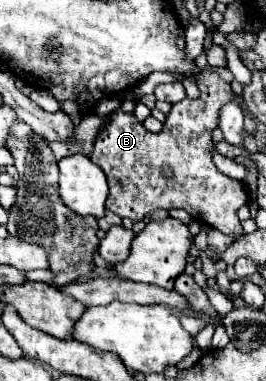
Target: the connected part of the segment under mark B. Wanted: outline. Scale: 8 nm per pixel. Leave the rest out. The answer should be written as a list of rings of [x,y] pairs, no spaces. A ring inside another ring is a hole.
[[[202,70],[198,74],[198,88],[200,88],[198,98],[194,98],[194,100],[184,98],[184,100],[172,104],[172,110],[164,122],[164,128],[158,134],[150,134],[134,118],[134,114],[126,114],[122,110],[112,112],[108,116],[104,128],[100,128],[100,132],[94,140],[94,150],[92,150],[90,160],[96,162],[96,166],[100,166],[108,178],[110,194],[106,200],[106,208],[110,212],[138,222],[156,208],[166,208],[166,210],[184,208],[190,216],[194,216],[194,220],[206,222],[212,228],[220,230],[222,234],[228,234],[228,236],[234,236],[234,240],[240,240],[244,230],[240,226],[236,210],[246,204],[246,188],[242,182],[232,180],[232,178],[224,176],[222,172],[218,172],[218,168],[212,162],[212,150],[215,150],[212,131],[218,126],[218,110],[222,108],[222,104],[226,104],[226,100],[232,100],[234,92],[232,92],[230,84],[224,82],[220,78],[220,74],[216,74],[214,70]],[[164,168],[172,170],[170,178],[164,176]]]

